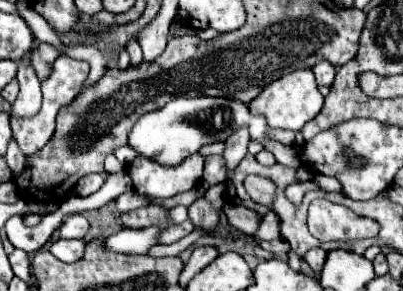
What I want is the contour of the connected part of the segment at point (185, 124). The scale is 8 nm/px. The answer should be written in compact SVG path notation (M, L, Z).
M175 97L171 99L165 107L139 117L139 121L133 125L129 133L127 145L135 149L137 155L141 157L157 161L159 165L165 165L165 167L175 167L175 165L181 165L189 155L197 153L203 145L225 141L235 129L239 129L239 125L247 125L251 137L259 139L265 145L265 149L269 149L275 155L277 163L285 167L295 167L295 170L301 167L299 159L293 153L293 147L285 147L265 137L269 129L265 117L249 113L247 105L243 105L241 101L223 101L221 97L197 97L197 99Z

